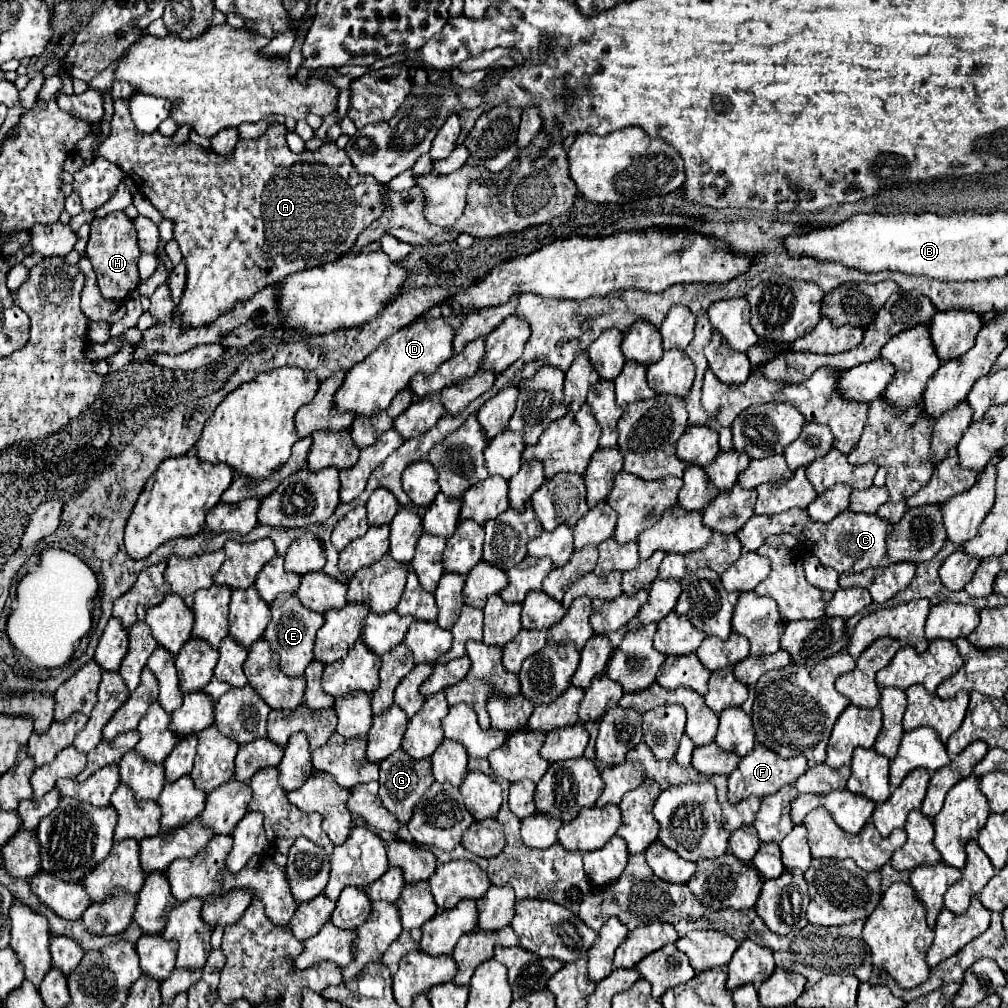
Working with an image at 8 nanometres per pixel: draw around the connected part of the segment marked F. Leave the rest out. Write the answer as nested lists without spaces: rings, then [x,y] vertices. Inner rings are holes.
[[[756,741],[756,749],[752,749],[752,753],[748,753],[748,757],[742,757],[740,765],[736,771],[730,773],[728,777],[728,801],[730,803],[740,803],[742,799],[756,795],[756,797],[766,797],[776,793],[780,787],[794,783],[800,775],[806,773],[806,759],[802,755],[798,757],[790,757],[790,759],[782,759],[780,755],[776,755],[770,749],[764,749],[764,745],[760,745]]]

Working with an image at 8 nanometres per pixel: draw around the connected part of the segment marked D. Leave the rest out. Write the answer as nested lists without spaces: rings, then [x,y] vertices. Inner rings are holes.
[[[420,317],[404,329],[398,329],[394,335],[384,339],[374,353],[348,371],[336,393],[336,409],[340,413],[350,411],[356,415],[376,415],[388,409],[394,395],[402,391],[418,371],[434,373],[434,369],[452,357],[452,341],[454,333],[444,317]]]

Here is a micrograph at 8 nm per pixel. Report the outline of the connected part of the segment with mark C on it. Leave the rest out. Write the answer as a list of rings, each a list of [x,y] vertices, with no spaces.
[[[788,509],[780,515],[750,517],[748,523],[736,535],[738,535],[742,547],[746,545],[746,551],[758,551],[758,547],[762,547],[770,535],[792,533],[798,541],[802,537],[804,547],[808,547],[808,551],[814,553],[824,567],[832,567],[838,573],[860,573],[868,567],[888,567],[890,565],[888,555],[886,555],[886,531],[888,531],[888,521],[884,521],[876,513],[866,515],[866,513],[844,511],[838,517],[834,517],[830,523],[814,523],[808,517],[806,509]]]

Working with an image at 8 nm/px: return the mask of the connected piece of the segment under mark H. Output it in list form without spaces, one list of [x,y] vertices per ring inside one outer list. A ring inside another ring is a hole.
[[[108,213],[106,217],[96,217],[90,223],[90,241],[86,247],[86,255],[94,267],[94,273],[98,277],[98,287],[104,299],[122,303],[134,291],[140,283],[138,277],[138,239],[136,239],[136,229],[134,223],[122,213]]]

